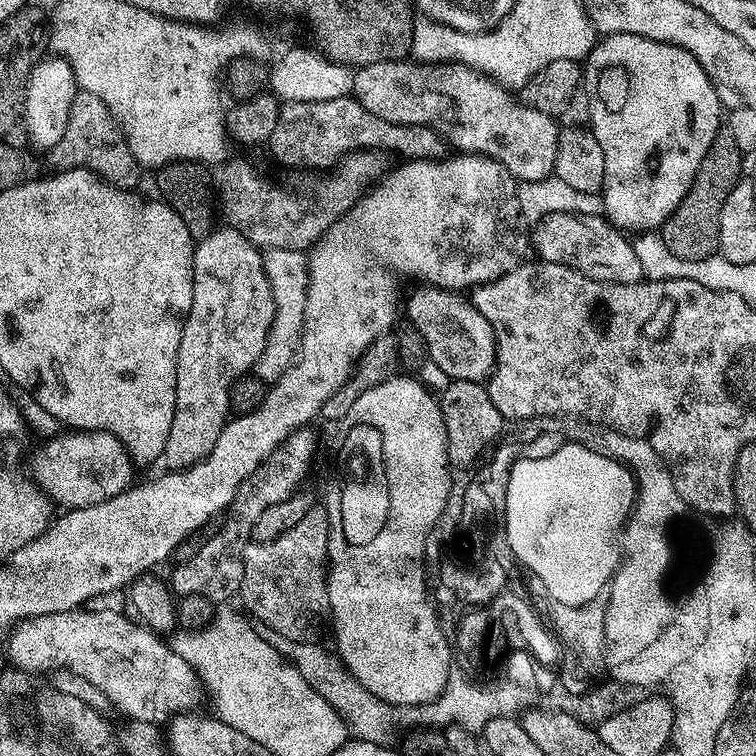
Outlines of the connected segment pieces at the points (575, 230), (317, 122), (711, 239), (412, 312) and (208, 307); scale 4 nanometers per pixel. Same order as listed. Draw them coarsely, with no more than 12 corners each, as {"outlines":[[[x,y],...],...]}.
{"outlines":[[[554,212],[530,248],[592,280],[645,279],[632,240],[603,215]],[[351,95],[281,103],[267,147],[287,169],[351,150],[440,158],[425,124],[386,122]],[[724,126],[662,225],[678,258],[720,251],[722,206],[744,153]],[[459,291],[408,300],[449,381],[487,381],[496,368],[490,322]],[[195,245],[168,470],[205,460],[275,316],[261,249]]]}

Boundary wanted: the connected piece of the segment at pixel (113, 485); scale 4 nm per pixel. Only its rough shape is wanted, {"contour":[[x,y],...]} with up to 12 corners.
{"contour":[[64,430],[32,456],[53,505],[98,506],[133,483],[109,432]]}

